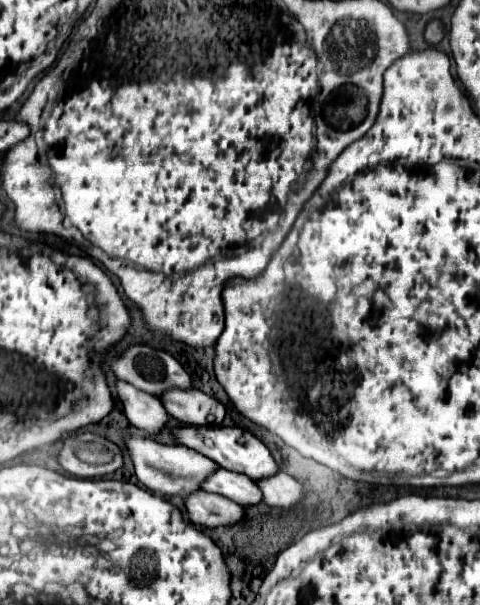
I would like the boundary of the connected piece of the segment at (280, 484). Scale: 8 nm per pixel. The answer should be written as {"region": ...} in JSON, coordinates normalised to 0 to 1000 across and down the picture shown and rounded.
{"region":[[[594,780],[573,783],[569,790],[535,797],[548,813],[548,830],[569,840],[619,840],[635,826],[631,803]]]}

